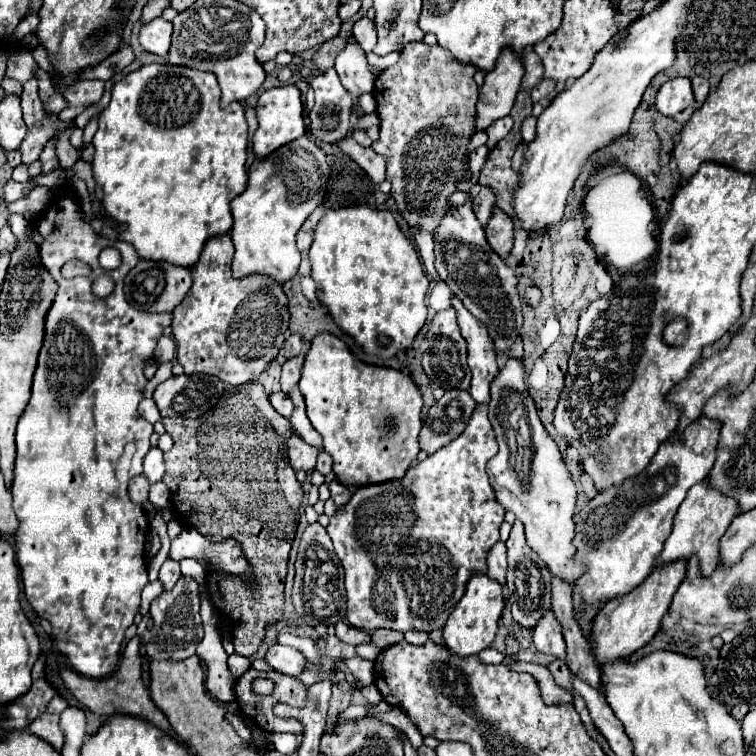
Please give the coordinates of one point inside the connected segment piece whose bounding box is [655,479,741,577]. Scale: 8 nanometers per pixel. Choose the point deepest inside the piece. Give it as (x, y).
(703, 517)

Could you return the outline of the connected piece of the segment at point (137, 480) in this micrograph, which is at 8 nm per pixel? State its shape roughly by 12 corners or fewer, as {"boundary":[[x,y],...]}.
{"boundary":[[145,475],[129,481],[131,501],[141,505],[149,497],[149,481]]}

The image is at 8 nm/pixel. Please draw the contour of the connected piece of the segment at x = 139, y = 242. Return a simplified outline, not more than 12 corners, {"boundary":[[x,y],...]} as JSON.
{"boundary":[[213,73],[115,83],[91,161],[119,241],[193,267],[247,187]]}

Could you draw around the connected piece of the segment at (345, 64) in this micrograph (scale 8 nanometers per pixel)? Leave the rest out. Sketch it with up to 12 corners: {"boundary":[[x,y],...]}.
{"boundary":[[347,43],[335,59],[341,85],[355,97],[373,91],[365,51]]}

